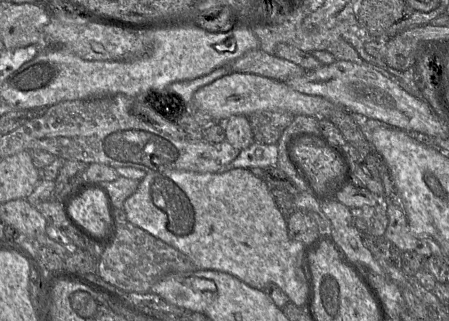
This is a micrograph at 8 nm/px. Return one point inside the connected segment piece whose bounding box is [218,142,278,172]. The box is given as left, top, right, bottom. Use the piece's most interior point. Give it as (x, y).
(259, 155)

